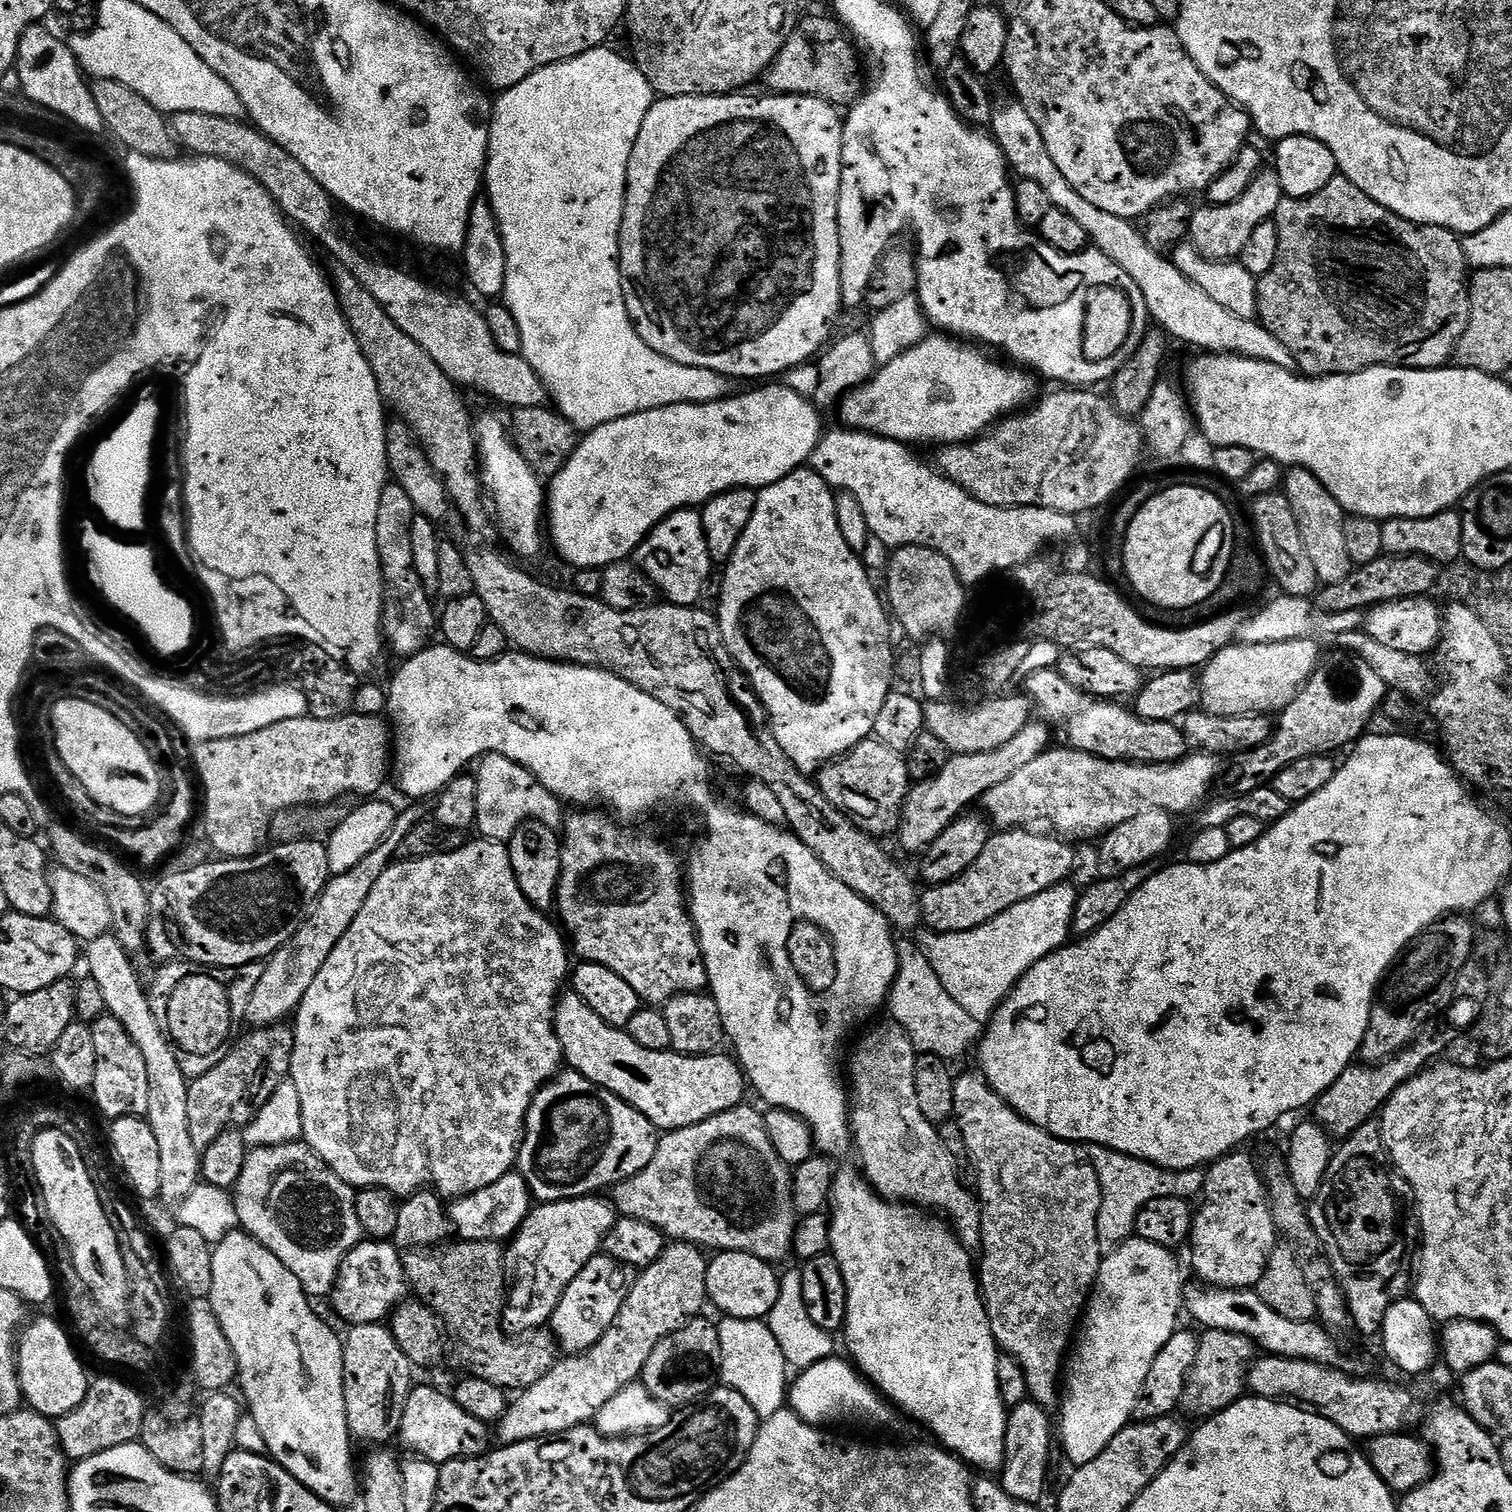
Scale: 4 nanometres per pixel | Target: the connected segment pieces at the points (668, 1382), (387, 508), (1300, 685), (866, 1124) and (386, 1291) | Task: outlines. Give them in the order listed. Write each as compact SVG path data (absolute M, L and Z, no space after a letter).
M704 1319L688 1320L686 1326L662 1338L662 1342L654 1346L654 1354L646 1358L642 1377L644 1389L670 1410L687 1410L699 1404L705 1396L711 1394L720 1380L722 1366L720 1329L715 1323L711 1324Z
M395 482L384 485L382 498L378 498L378 558L384 579L384 613L382 627L387 651L399 658L417 656L423 648L429 647L428 640L438 628L438 612L432 609L433 597L422 586L418 570L414 570L414 554L410 543L410 526L418 515L410 494Z
M1315 639L1291 640L1277 644L1241 644L1233 642L1214 654L1199 673L1200 708L1212 716L1251 716L1253 714L1279 714L1306 686L1314 670L1322 663L1320 648Z
M891 1018L866 1033L857 1044L850 1058L848 1091L850 1140L854 1148L856 1144L856 1156L860 1159L858 1168L869 1186L883 1200L903 1202L908 1206L919 1206L924 1210L941 1208L945 1212L943 1215L954 1225L965 1248L976 1250L980 1248L980 1227L982 1226L980 1202L973 1193L971 1196L964 1189L964 1184L960 1181L959 1174L956 1173L959 1172L958 1165L952 1161L952 1156L946 1150L946 1146L942 1146L939 1127L926 1122L922 1110L918 1110L919 1101L915 1089L917 1055L908 1032Z
M371 1238L361 1239L360 1243L355 1244L346 1254L346 1258L338 1270L336 1284L332 1287L330 1293L332 1308L345 1320L345 1325L378 1324L387 1321L396 1305L401 1304L409 1295L410 1285L407 1276L404 1274L405 1261L400 1260L400 1256L402 1256L401 1249L397 1248L395 1244L387 1240L374 1240Z

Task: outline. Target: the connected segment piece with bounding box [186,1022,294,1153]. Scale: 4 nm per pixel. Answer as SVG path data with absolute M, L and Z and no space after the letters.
M287 1023L270 1024L267 1028L252 1028L233 1046L224 1052L222 1062L206 1074L195 1077L189 1083L186 1098L186 1118L190 1118L190 1139L194 1150L203 1153L219 1135L232 1129L244 1130L248 1123L264 1112L268 1100L273 1099L280 1088L280 1083L289 1079L294 1054L294 1034Z

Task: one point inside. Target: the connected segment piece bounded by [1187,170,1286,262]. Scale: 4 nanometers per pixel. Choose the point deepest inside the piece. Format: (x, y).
(1219, 232)

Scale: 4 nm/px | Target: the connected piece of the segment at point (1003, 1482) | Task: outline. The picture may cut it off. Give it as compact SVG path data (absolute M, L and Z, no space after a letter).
M1025 1402L1008 1412L1006 1442L1004 1443L1004 1465L998 1473L1000 1487L1018 1502L1039 1505L1048 1484L1048 1463L1054 1448L1054 1422L1040 1404Z

